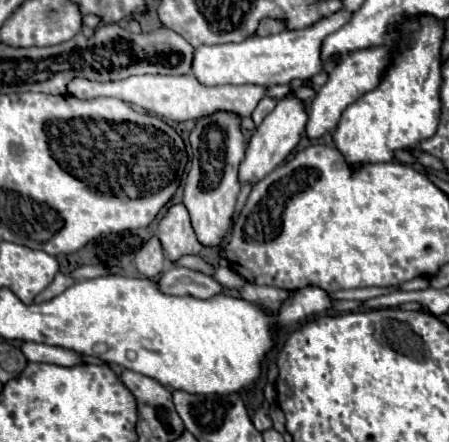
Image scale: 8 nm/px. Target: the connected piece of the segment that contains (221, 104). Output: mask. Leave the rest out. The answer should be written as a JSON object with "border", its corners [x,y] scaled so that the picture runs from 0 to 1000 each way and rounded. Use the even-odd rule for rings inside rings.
{"border":[[[314,170],[314,174],[287,174],[278,183],[247,183],[247,188],[216,188],[198,179],[163,179],[149,192],[149,210],[171,219],[171,224],[212,224],[212,219],[261,219],[283,233],[301,233],[318,242],[323,251],[336,251],[345,260],[359,260],[367,269],[385,274],[439,274],[448,265],[506,251],[523,256],[528,265],[555,265],[559,251],[577,238],[577,224],[586,215],[604,215],[604,224],[635,224],[644,210],[653,210],[679,242],[697,233],[702,201],[697,197],[648,197],[648,192],[612,192],[612,197],[590,197],[590,192],[492,192],[492,197],[457,197],[448,192],[430,170]]]}

